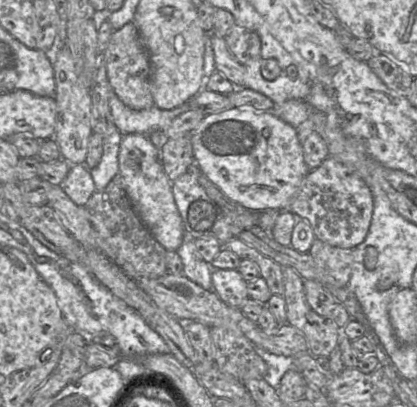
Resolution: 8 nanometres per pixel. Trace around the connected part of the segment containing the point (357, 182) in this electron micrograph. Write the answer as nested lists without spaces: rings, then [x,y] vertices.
[[[327,157],[305,176],[288,209],[308,221],[316,239],[332,246],[353,249],[368,234],[374,199],[370,188],[356,172],[335,158]]]

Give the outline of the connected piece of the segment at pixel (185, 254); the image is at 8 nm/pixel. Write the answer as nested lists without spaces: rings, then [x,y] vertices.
[[[185,231],[183,242],[176,250],[183,263],[184,275],[206,290],[213,290],[213,267],[197,251],[195,238]]]

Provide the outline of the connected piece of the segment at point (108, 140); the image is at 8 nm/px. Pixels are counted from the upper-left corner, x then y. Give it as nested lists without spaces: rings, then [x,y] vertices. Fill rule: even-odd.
[[[114,130],[103,138],[103,154],[97,166],[90,169],[90,174],[97,191],[103,190],[112,178],[119,173],[118,155],[122,134]]]

